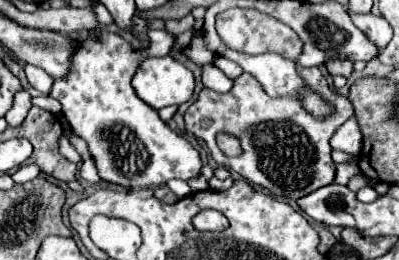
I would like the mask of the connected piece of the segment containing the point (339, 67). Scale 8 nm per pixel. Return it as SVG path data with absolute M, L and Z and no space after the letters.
M331 60L327 66L327 72L331 76L345 76L349 78L351 72L353 72L353 62L351 60Z

